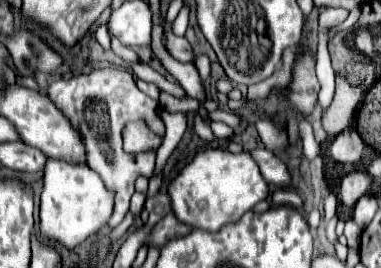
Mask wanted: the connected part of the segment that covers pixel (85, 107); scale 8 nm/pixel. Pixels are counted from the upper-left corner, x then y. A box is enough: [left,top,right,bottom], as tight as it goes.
[48,68,164,228]

